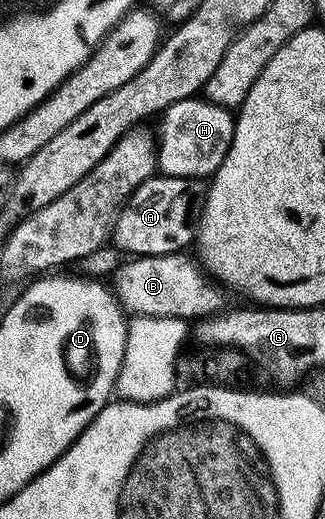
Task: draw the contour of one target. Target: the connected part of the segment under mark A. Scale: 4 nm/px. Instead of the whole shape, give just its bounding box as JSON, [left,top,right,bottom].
[110,178,205,256]

